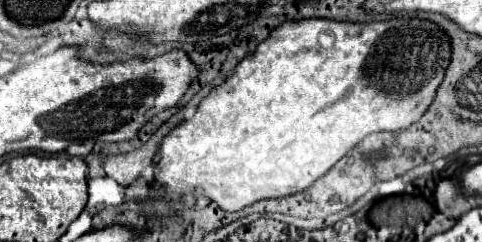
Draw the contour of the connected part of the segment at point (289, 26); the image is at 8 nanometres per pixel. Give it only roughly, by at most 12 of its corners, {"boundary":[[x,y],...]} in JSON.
{"boundary":[[290,19],[160,145],[154,197],[308,189],[432,105],[426,19]]}

